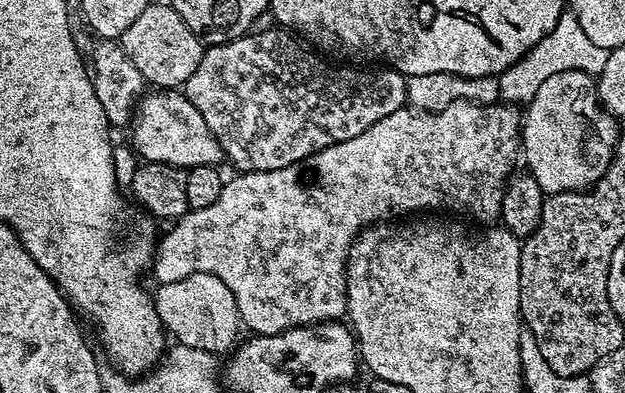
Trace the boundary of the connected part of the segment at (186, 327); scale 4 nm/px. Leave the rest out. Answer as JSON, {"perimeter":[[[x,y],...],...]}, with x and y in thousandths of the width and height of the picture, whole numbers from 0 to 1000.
{"perimeter":[[[314,692],[290,712],[258,720],[251,733],[246,748],[251,799],[264,842],[274,847],[286,878],[350,906],[373,888],[387,817],[371,738],[349,702]]]}

